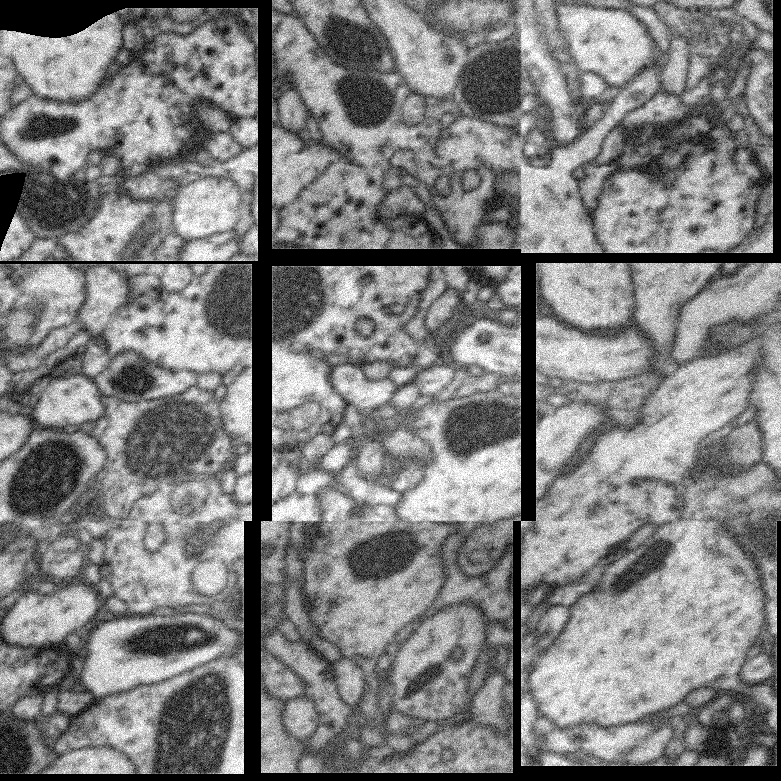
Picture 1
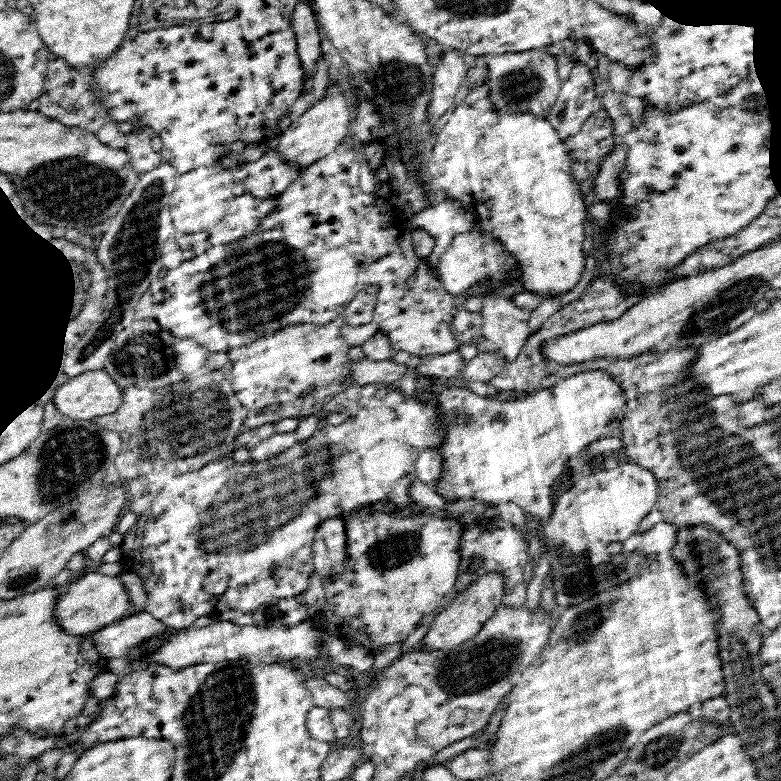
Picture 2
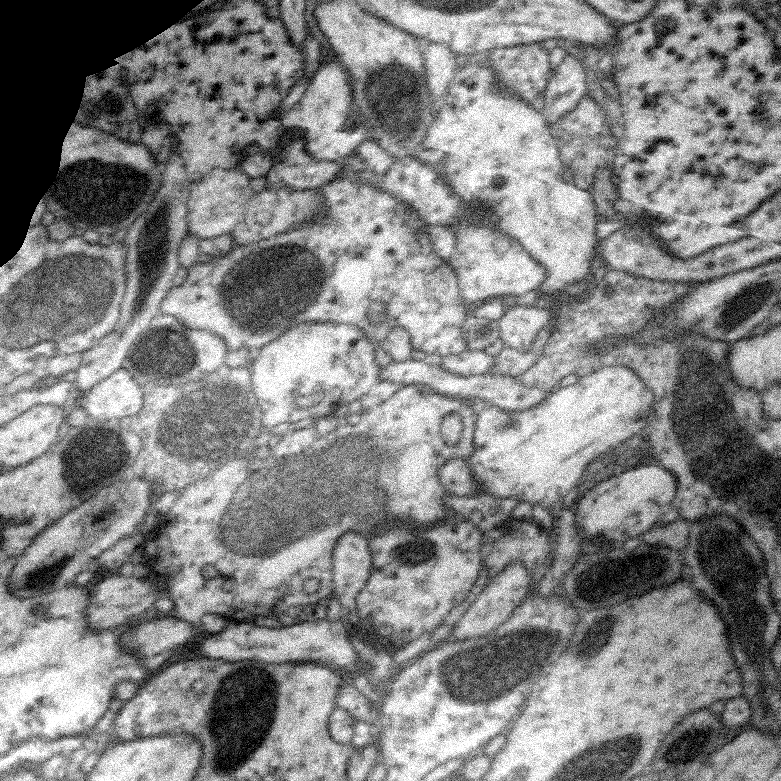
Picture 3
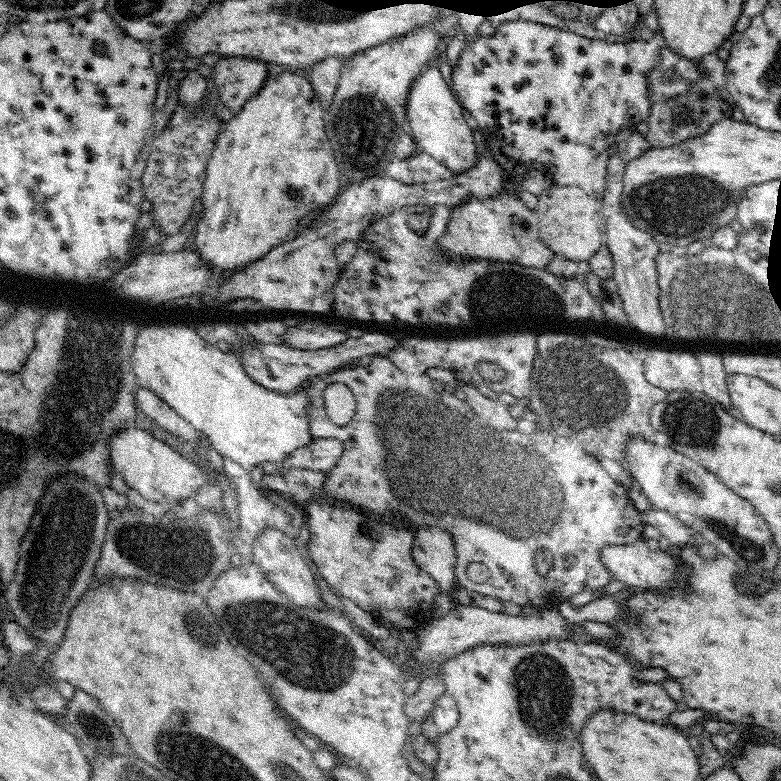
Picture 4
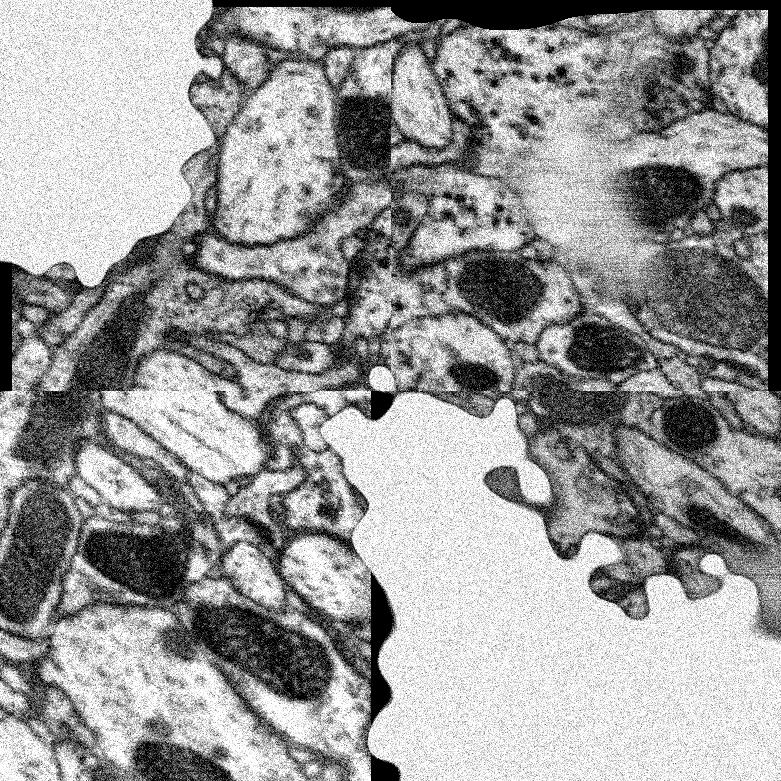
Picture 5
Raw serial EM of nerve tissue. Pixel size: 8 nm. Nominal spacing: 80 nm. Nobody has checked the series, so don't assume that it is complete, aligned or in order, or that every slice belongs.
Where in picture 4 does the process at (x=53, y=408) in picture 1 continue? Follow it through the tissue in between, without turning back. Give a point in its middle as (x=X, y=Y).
(x=668, y=365)

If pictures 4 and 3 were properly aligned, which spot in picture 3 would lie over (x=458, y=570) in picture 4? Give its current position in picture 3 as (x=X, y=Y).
(x=336, y=585)

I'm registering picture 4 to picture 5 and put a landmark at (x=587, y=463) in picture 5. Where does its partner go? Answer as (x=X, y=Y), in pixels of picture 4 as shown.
(x=578, y=461)

